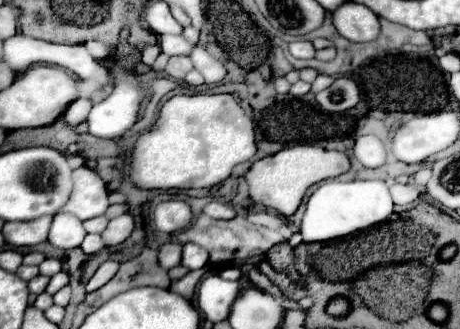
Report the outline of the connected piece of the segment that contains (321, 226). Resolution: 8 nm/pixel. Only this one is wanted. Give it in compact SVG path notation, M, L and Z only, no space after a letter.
M330 179L330 181L322 181L320 187L310 195L310 199L306 203L306 213L302 217L302 227L300 227L302 241L304 243L328 241L328 239L344 237L344 235L350 235L354 231L366 229L370 225L382 223L390 217L388 209L384 215L384 205L386 207L392 205L392 197L390 197L388 185L380 179L370 179L370 181Z

